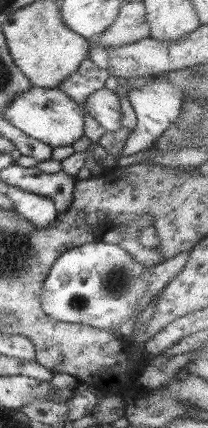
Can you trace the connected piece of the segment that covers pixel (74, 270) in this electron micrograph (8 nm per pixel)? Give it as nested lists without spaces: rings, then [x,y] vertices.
[[[102,241],[71,247],[54,261],[41,289],[41,308],[59,322],[89,325],[113,331],[135,312],[141,297],[147,292],[143,278],[147,267],[116,244]]]

